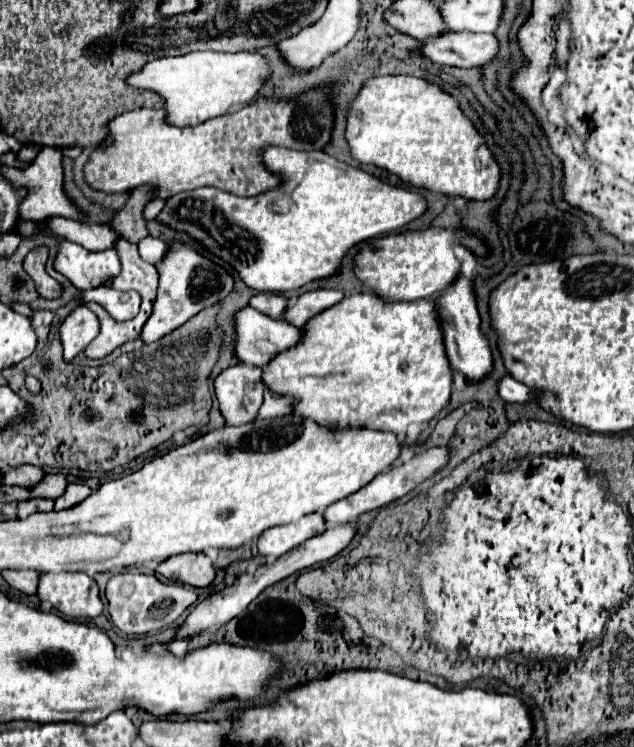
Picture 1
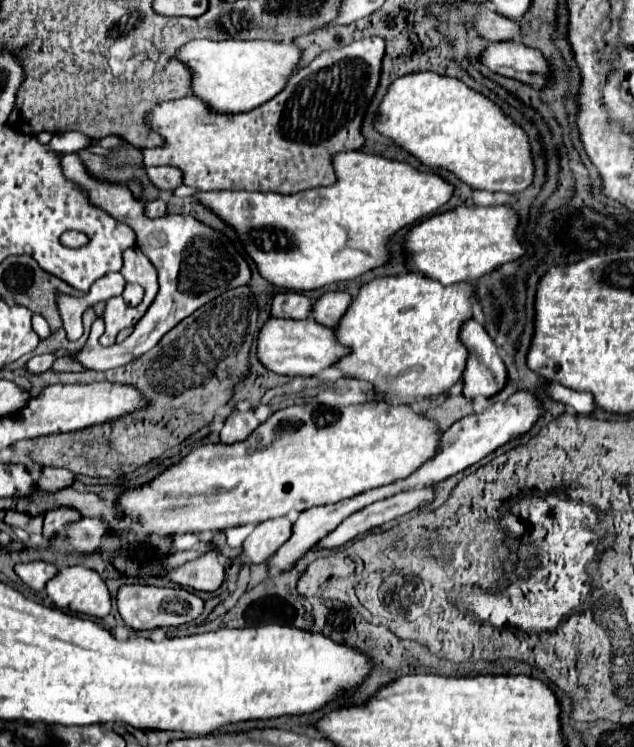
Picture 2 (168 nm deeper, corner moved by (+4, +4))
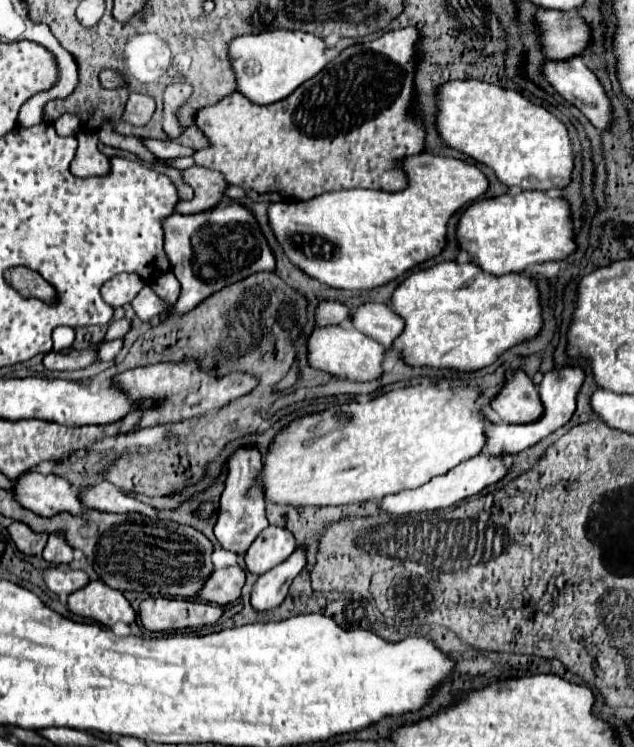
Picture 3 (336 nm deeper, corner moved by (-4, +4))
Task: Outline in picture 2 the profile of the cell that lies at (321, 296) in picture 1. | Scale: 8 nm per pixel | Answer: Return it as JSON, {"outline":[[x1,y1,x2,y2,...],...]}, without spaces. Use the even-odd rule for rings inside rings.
{"outline":[[337,290,325,292,321,298,317,298,313,302,311,318,317,320,319,324,325,324,327,328,331,328,345,314,349,302,351,302,351,294,347,294,347,292,337,292]]}

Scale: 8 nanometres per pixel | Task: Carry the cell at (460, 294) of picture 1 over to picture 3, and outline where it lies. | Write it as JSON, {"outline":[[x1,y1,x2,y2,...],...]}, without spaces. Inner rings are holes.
{"outline":[[517,370,513,380,491,398,489,406,497,424,533,424,543,416,537,386,521,370]]}

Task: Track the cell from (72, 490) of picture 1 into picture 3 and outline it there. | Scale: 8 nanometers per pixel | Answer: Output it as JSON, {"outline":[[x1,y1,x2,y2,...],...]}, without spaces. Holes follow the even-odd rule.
{"outline":[[51,534,49,542,43,550,43,560,57,564,57,566,67,566,73,562,73,548,65,542,65,538,61,534]]}

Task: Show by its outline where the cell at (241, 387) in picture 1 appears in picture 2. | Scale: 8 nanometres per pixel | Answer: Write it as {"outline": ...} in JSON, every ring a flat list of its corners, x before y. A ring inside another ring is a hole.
{"outline":[[235,408,229,414,229,418,225,420,225,426,221,430,221,442,233,444,233,442,245,440,257,426,259,426,259,420,257,420,253,408,245,408,245,412]]}

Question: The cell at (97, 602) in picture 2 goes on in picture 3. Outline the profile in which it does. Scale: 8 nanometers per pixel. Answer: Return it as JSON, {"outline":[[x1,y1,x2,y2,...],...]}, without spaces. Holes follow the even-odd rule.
{"outline":[[93,580,85,588,73,592,67,602,73,614,107,628,113,628,117,622,133,624,137,618,129,600,119,590,105,586,101,580]]}

